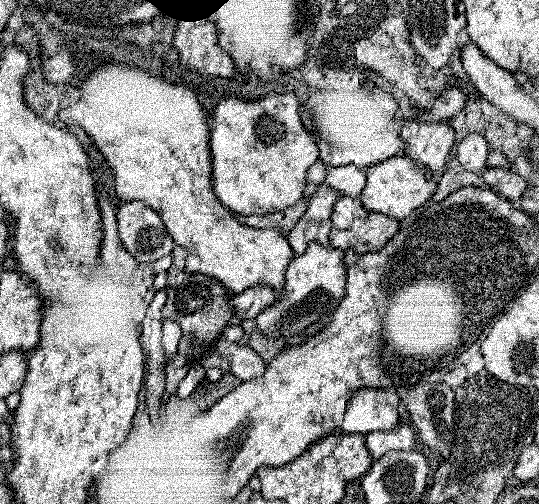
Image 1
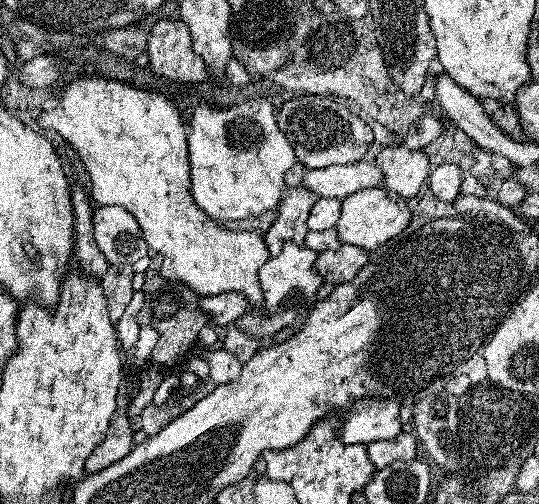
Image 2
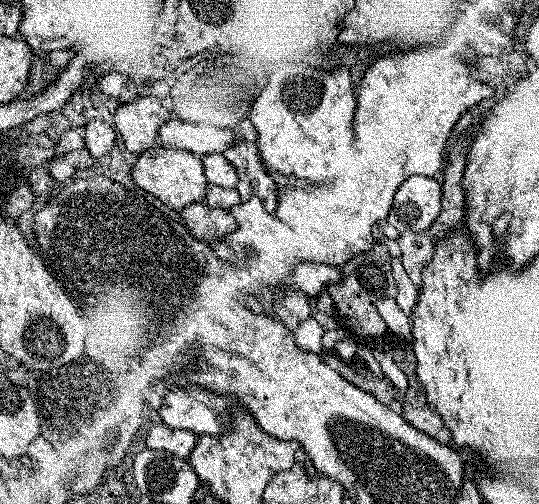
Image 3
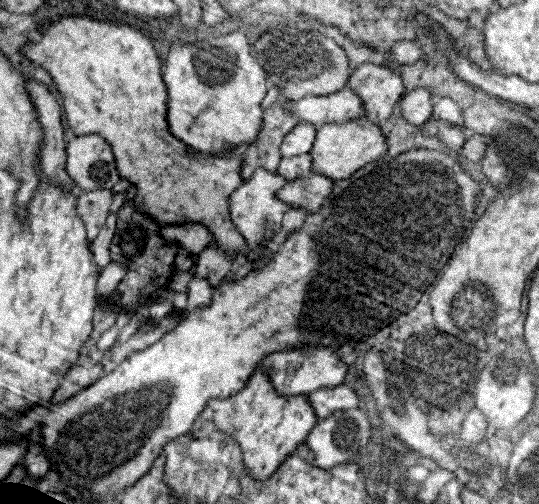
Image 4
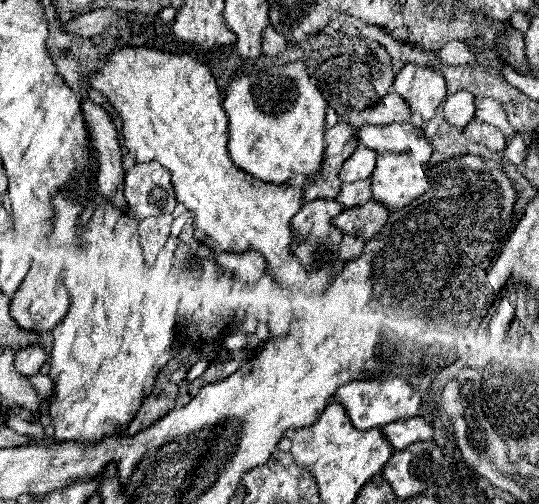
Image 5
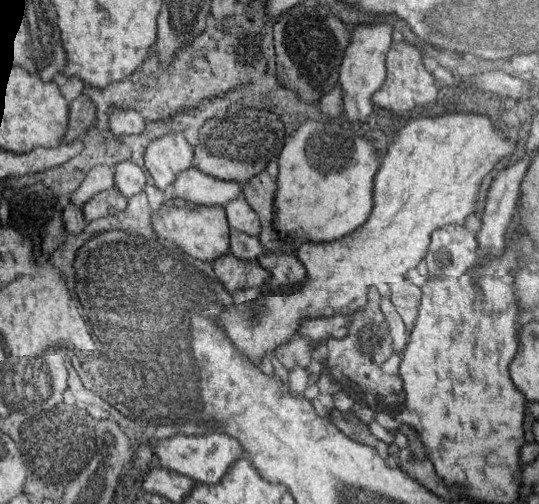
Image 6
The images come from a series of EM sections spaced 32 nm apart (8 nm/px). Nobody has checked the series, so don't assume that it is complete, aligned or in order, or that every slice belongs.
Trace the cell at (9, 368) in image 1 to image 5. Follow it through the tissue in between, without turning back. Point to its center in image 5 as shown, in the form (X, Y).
(27, 361)

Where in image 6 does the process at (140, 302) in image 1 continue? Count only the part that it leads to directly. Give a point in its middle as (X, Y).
(406, 298)

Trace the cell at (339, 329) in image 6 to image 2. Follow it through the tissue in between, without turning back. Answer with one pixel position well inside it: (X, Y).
(224, 310)

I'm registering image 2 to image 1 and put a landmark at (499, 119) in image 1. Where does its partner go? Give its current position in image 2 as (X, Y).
(472, 148)

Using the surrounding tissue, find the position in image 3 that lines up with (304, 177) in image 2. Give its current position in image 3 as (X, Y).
(240, 134)

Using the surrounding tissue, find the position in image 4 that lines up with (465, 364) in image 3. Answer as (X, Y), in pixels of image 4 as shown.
(42, 323)

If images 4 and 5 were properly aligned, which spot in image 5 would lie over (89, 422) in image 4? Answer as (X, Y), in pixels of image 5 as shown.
(167, 453)

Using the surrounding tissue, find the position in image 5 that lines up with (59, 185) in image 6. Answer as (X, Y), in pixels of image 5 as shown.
(528, 118)

